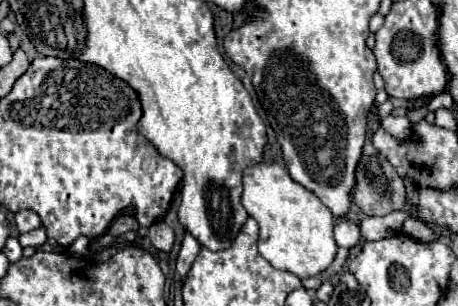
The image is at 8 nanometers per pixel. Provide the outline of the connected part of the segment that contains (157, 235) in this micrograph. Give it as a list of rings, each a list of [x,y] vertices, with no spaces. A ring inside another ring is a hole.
[[[156,221],[150,227],[150,241],[158,251],[170,253],[172,245],[174,245],[174,231],[164,221]]]

